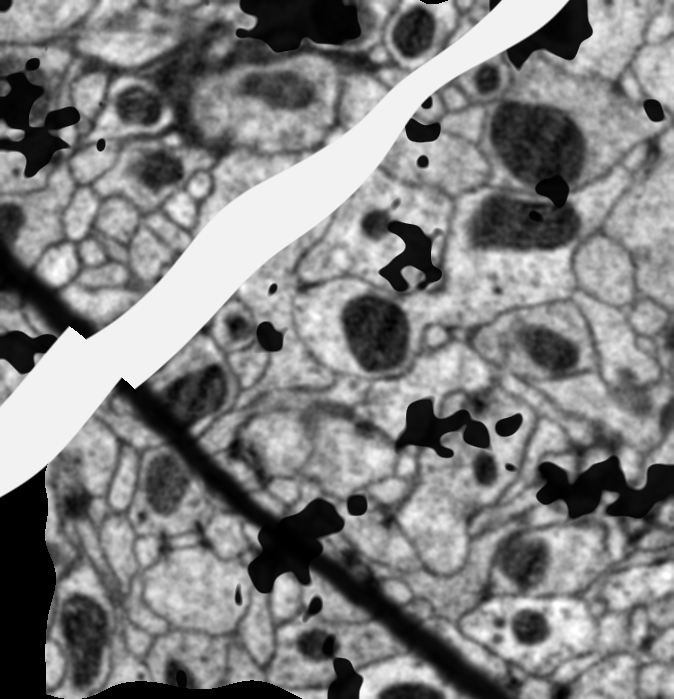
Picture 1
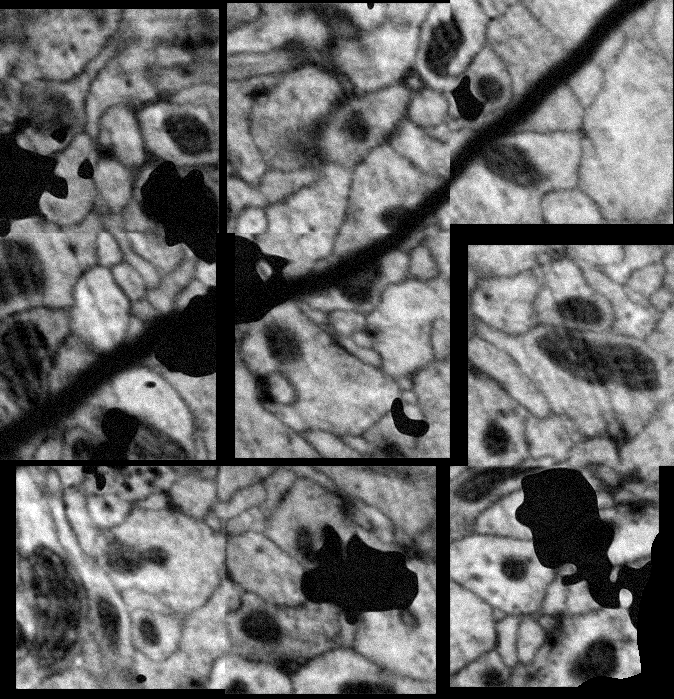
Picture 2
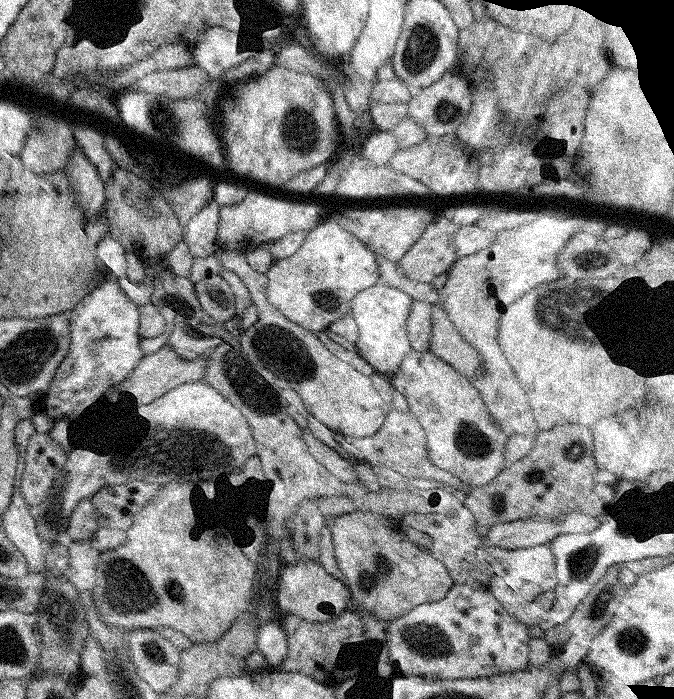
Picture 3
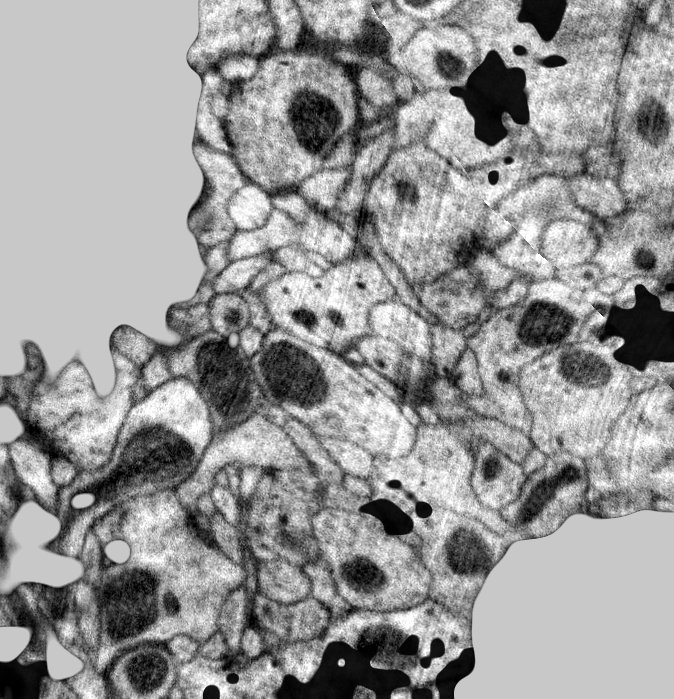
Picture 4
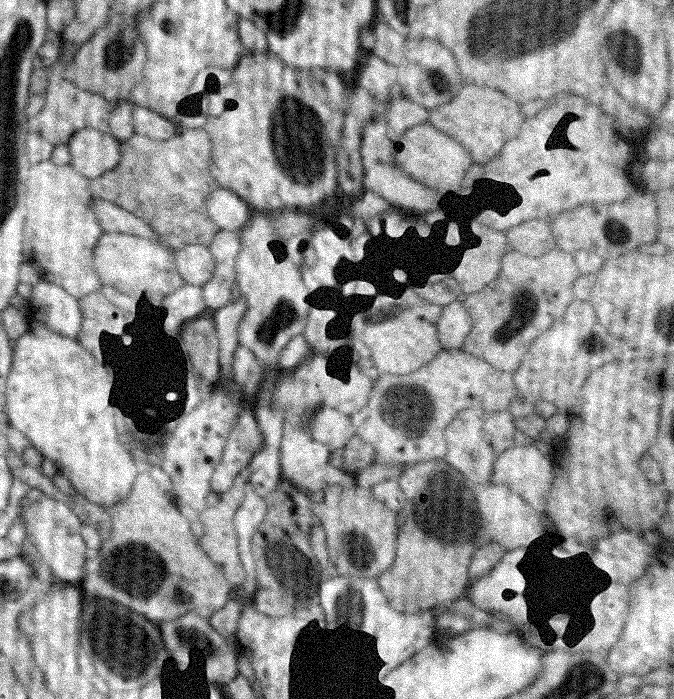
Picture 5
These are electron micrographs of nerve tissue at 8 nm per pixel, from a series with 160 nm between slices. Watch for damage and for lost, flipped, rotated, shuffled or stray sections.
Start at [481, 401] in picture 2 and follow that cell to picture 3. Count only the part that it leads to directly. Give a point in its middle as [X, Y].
[463, 441]

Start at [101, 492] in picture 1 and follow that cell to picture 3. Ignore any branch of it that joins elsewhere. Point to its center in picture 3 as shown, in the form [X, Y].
[43, 460]

